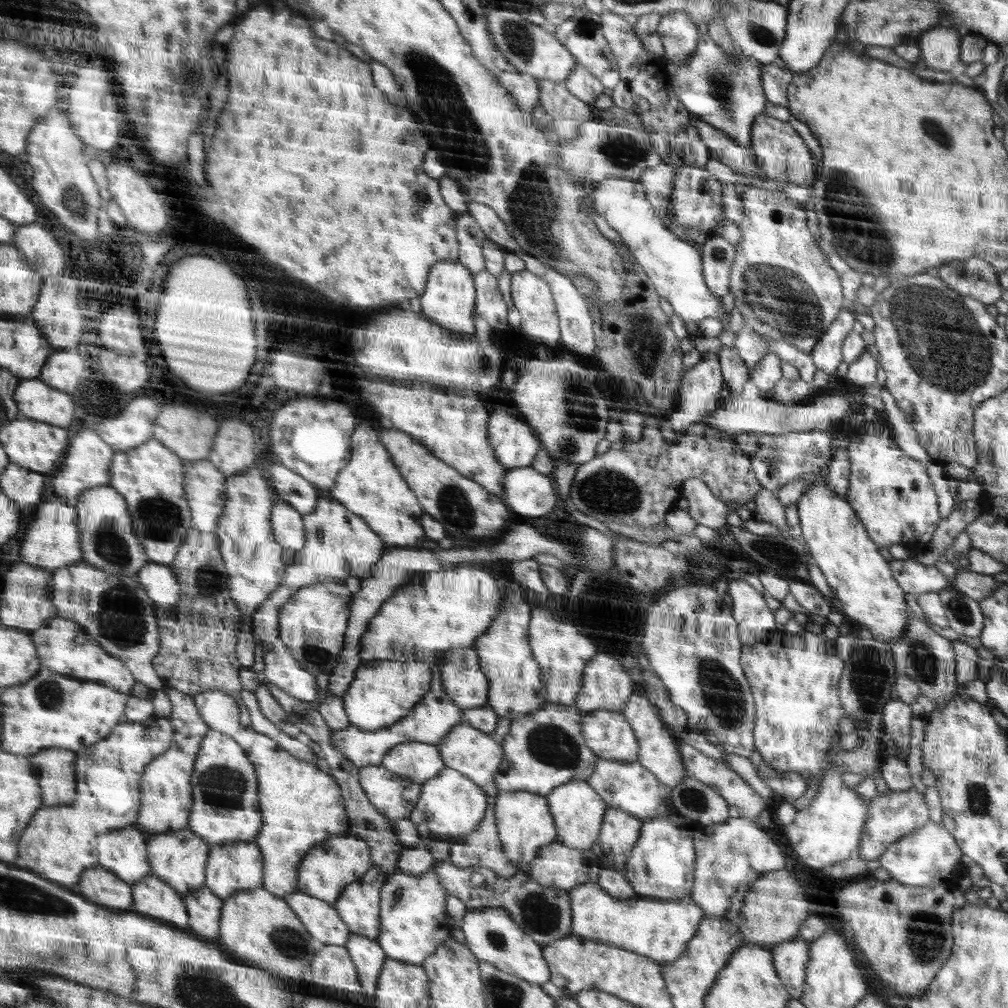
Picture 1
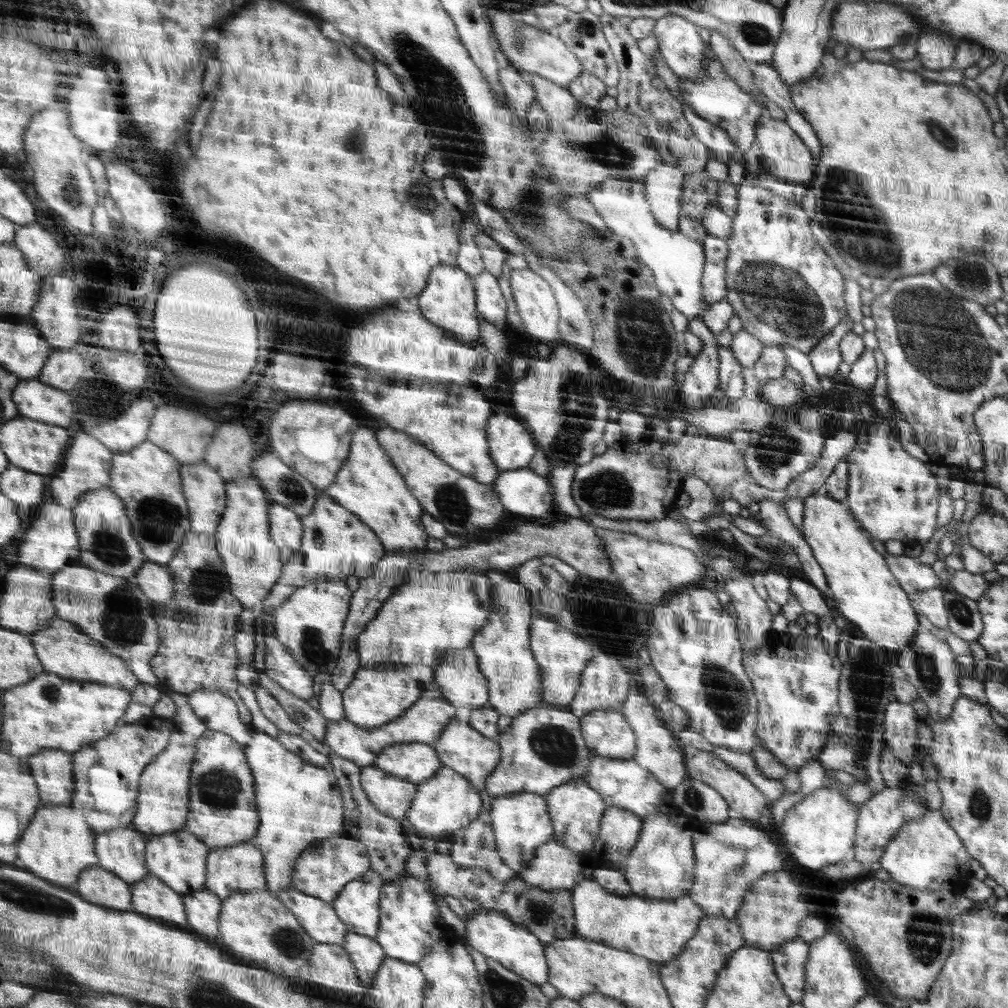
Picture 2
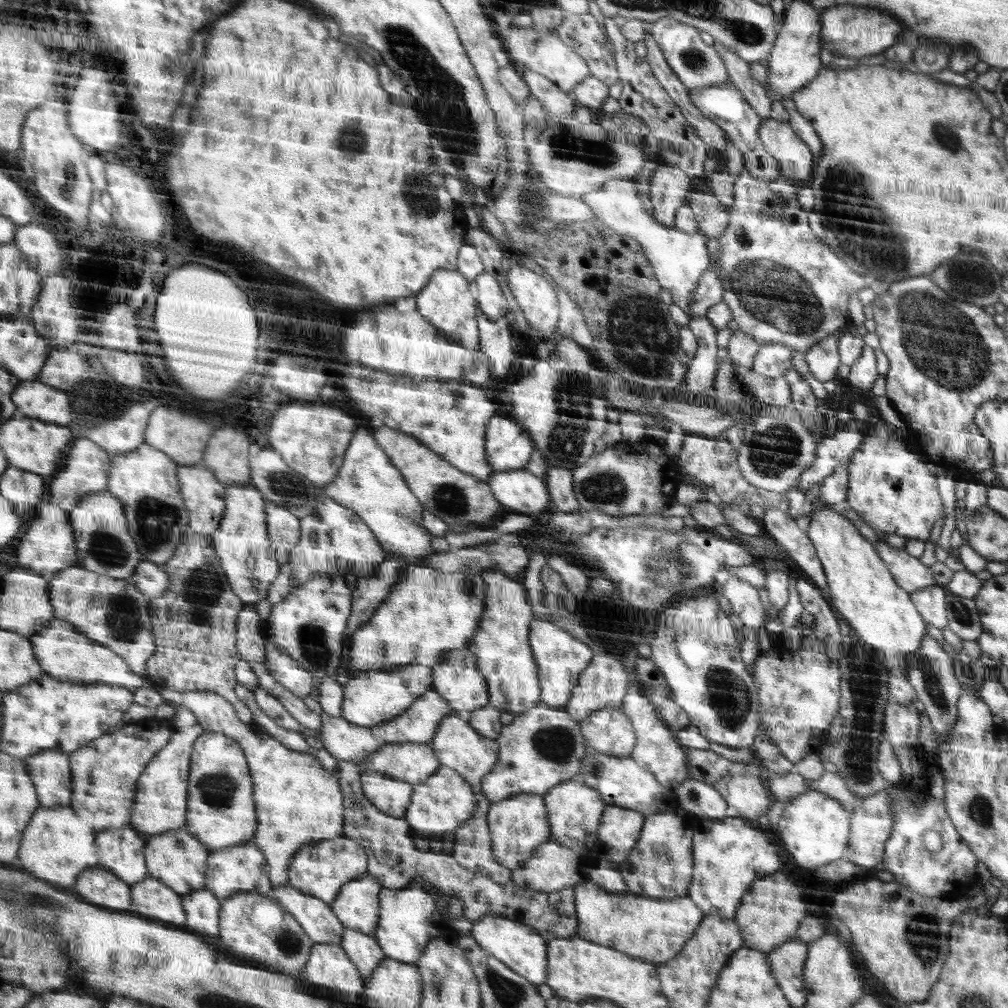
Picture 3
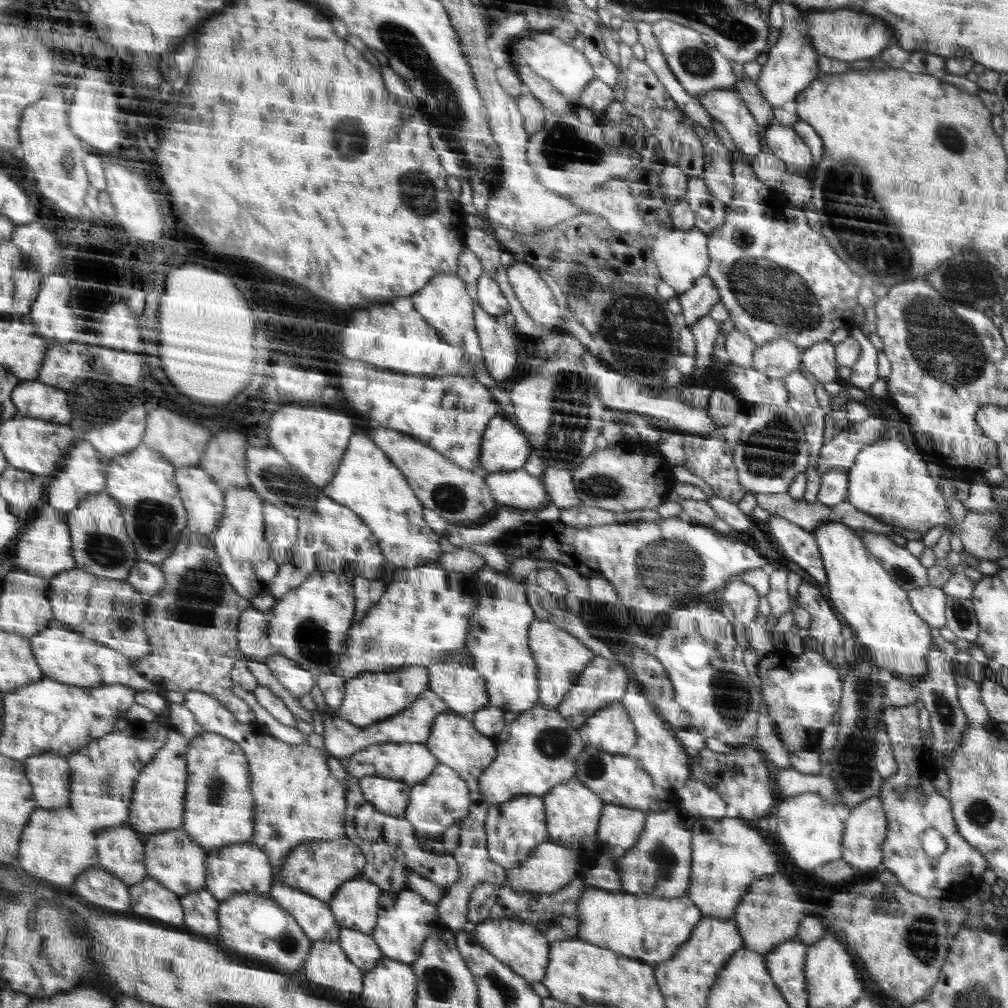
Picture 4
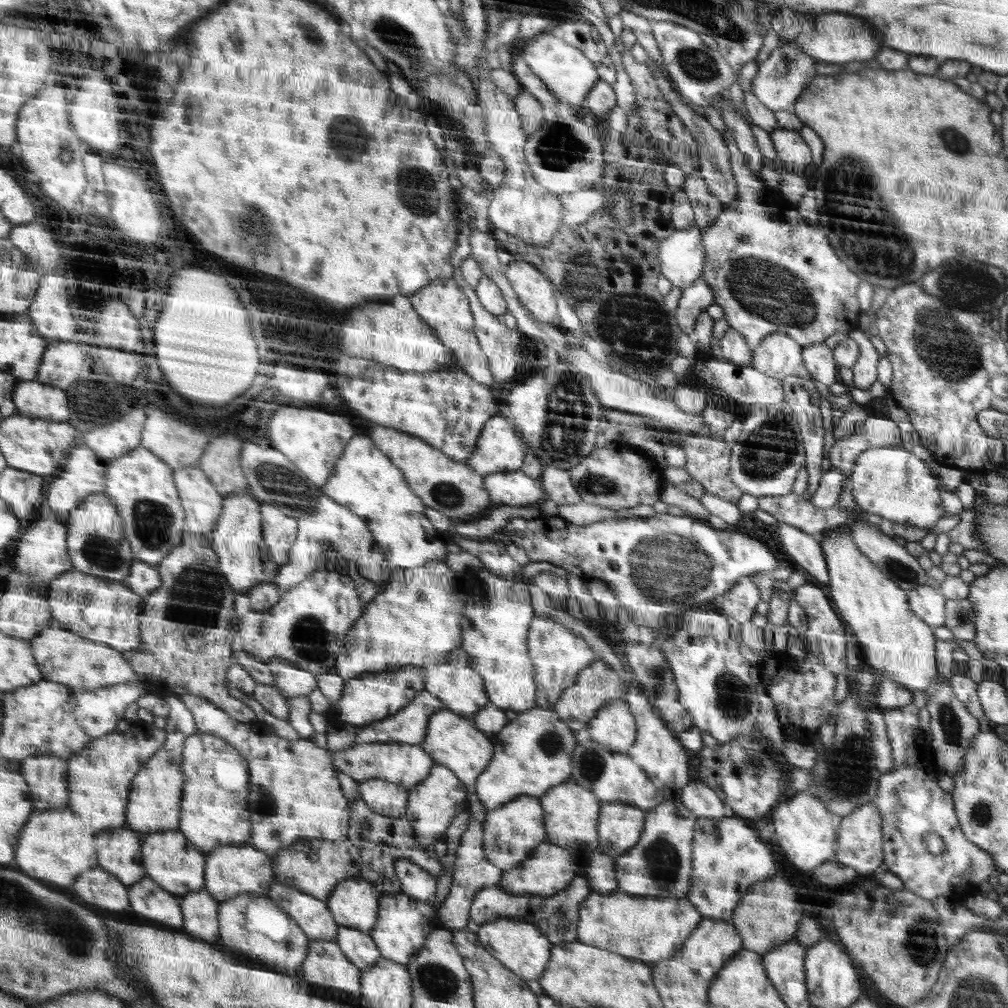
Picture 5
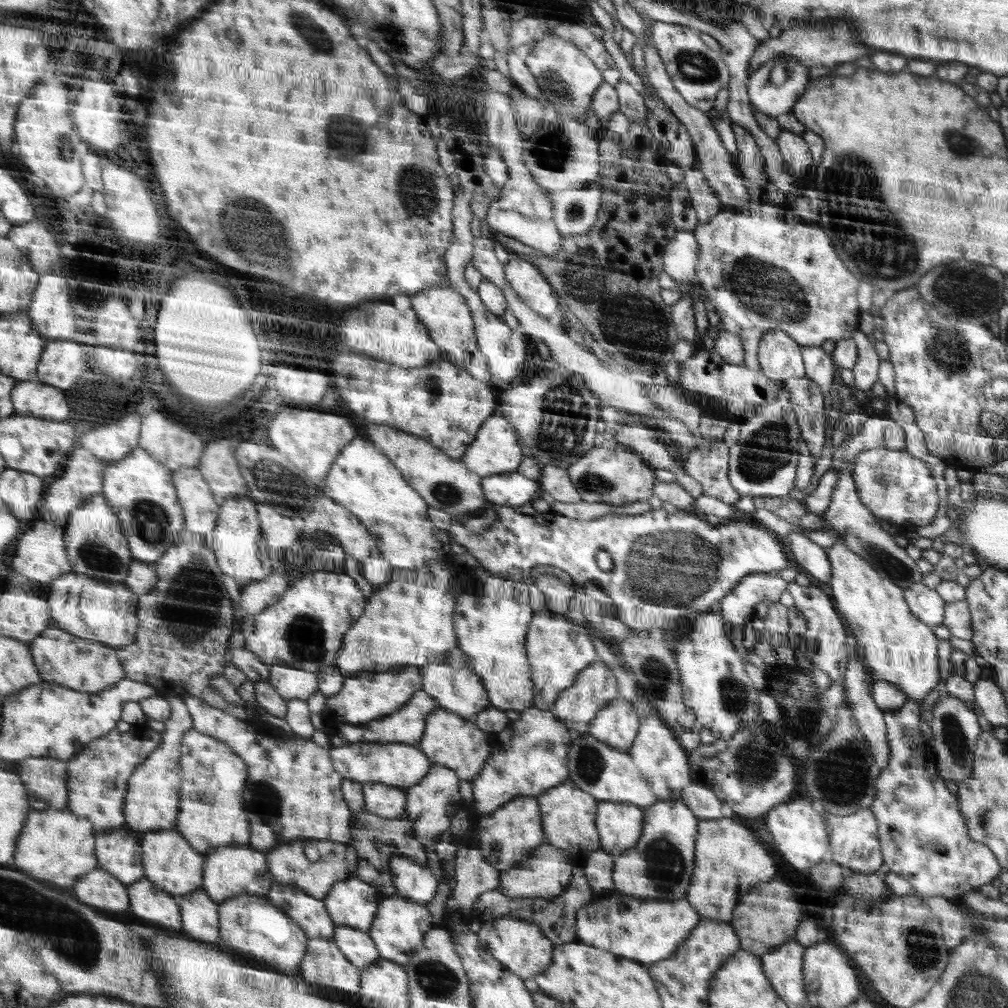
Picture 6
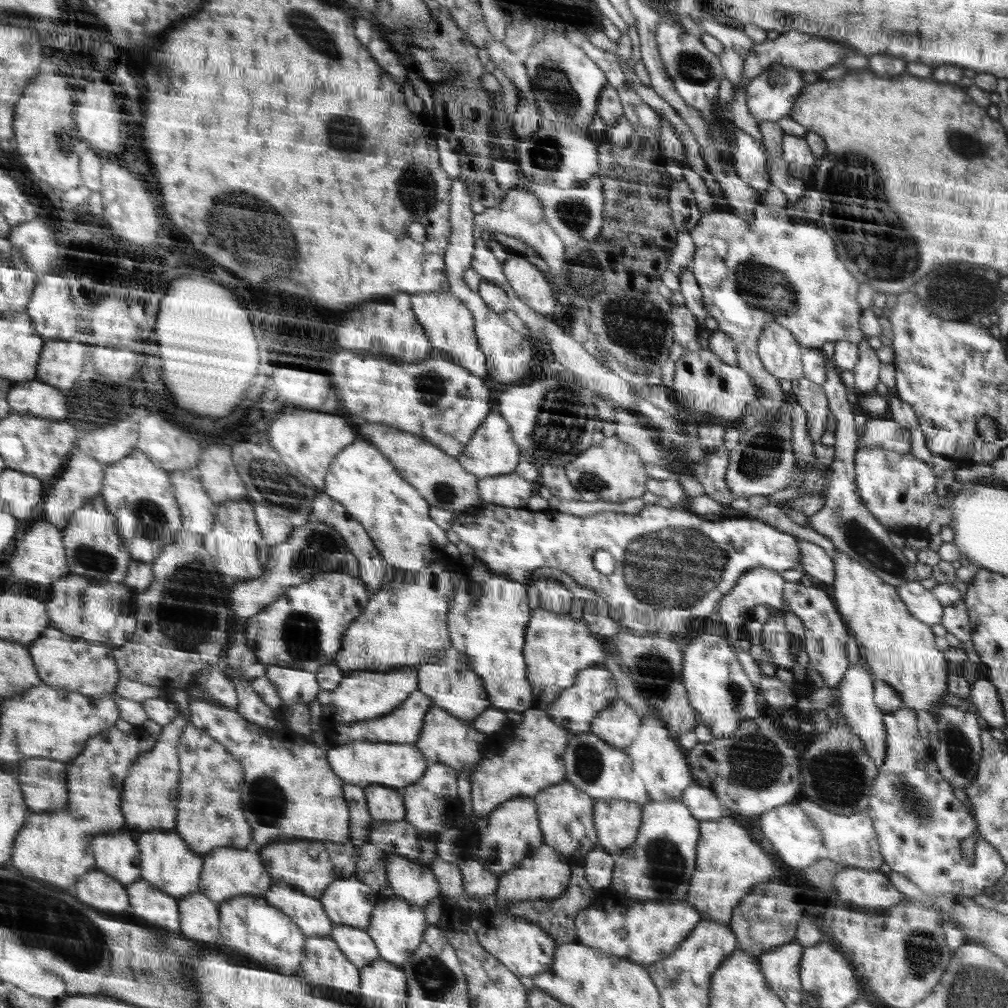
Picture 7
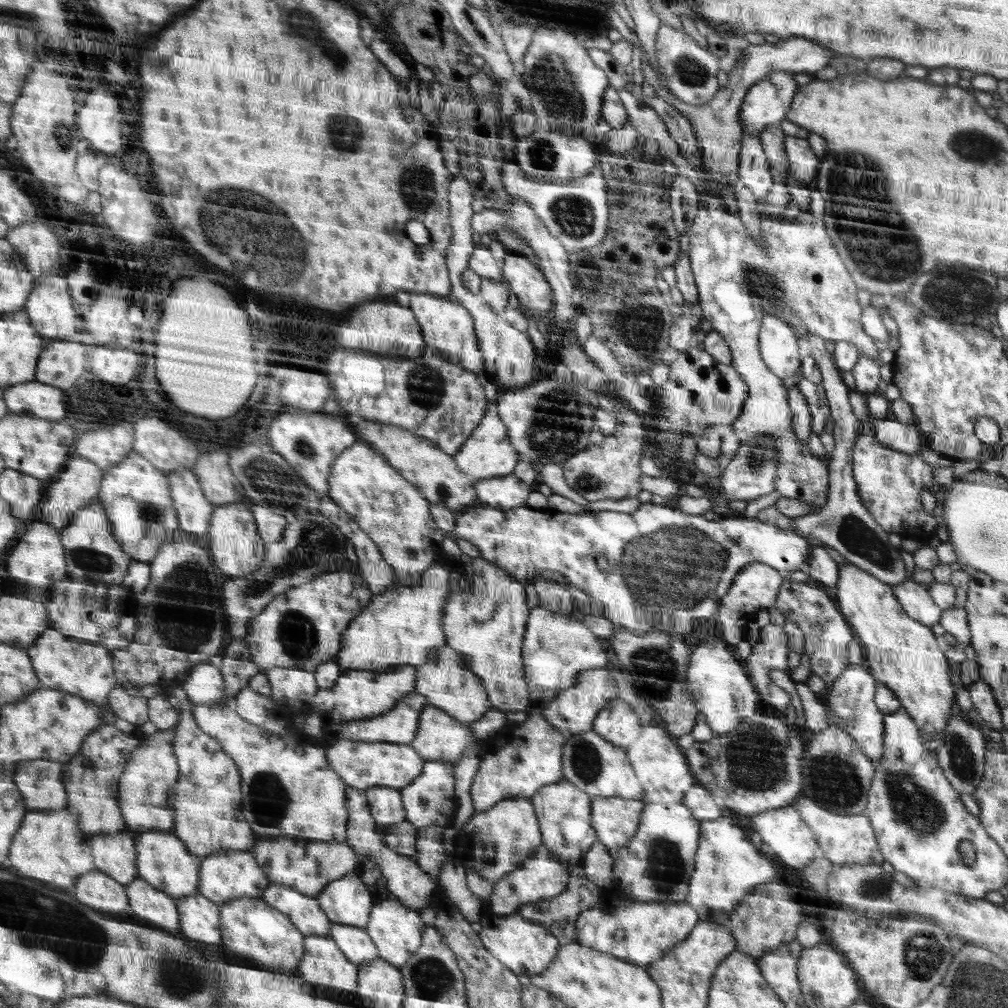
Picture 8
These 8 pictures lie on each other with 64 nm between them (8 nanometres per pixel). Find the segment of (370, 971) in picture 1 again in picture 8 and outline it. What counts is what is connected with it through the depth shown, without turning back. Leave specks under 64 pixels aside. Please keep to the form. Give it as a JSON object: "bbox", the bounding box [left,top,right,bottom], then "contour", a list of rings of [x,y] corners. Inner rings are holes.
{"bbox":[332,923,378,966],"contour":[[[334,923],[332,936],[346,958],[349,958],[350,962],[357,963],[358,966],[378,958],[376,943],[368,938],[362,927]]]}

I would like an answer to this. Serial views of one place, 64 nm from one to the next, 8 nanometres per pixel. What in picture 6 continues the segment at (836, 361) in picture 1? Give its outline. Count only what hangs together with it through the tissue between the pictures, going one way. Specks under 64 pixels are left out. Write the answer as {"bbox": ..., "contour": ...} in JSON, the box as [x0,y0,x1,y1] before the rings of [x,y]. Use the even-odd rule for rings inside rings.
{"bbox":[801,347,837,390],"contour":[[[801,347],[806,377],[825,390],[833,384],[837,376],[837,367],[831,355],[822,347]]]}

